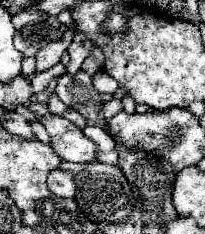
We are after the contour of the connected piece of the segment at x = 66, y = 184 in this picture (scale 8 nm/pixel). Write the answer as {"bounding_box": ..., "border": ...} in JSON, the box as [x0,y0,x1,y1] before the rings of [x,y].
{"bounding_box":[49,170,75,198],"border":[[[53,170],[49,174],[49,190],[53,196],[59,196],[59,198],[73,198],[75,194],[75,182],[73,182],[73,174],[71,172],[63,172],[63,170]]]}

